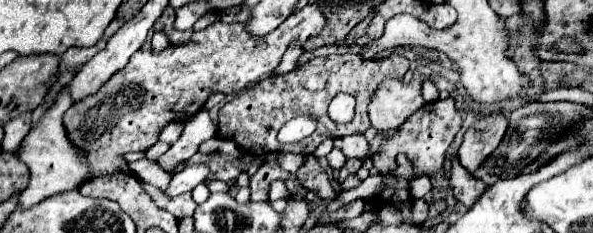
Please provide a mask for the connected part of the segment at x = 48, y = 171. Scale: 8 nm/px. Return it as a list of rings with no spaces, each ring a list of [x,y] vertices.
[[[64,87],[60,91],[56,105],[52,105],[48,109],[44,119],[26,135],[22,149],[16,151],[16,155],[22,157],[22,161],[26,161],[26,165],[30,167],[30,173],[32,173],[30,185],[18,197],[16,205],[20,209],[30,209],[32,205],[40,203],[42,199],[46,199],[50,195],[74,189],[74,185],[78,185],[78,181],[82,181],[82,173],[86,173],[86,165],[82,165],[82,161],[78,161],[78,153],[74,153],[74,149],[70,149],[70,141],[66,141],[66,131],[62,129],[62,115],[70,105],[72,105],[70,93]]]

